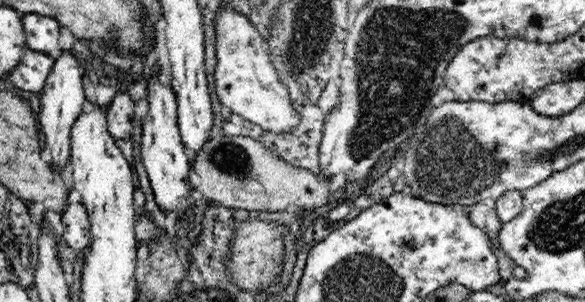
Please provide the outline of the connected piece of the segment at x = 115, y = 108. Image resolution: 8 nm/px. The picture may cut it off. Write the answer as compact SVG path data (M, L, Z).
M116 93L107 105L107 125L114 138L130 138L135 125L134 106L136 102L128 93Z

